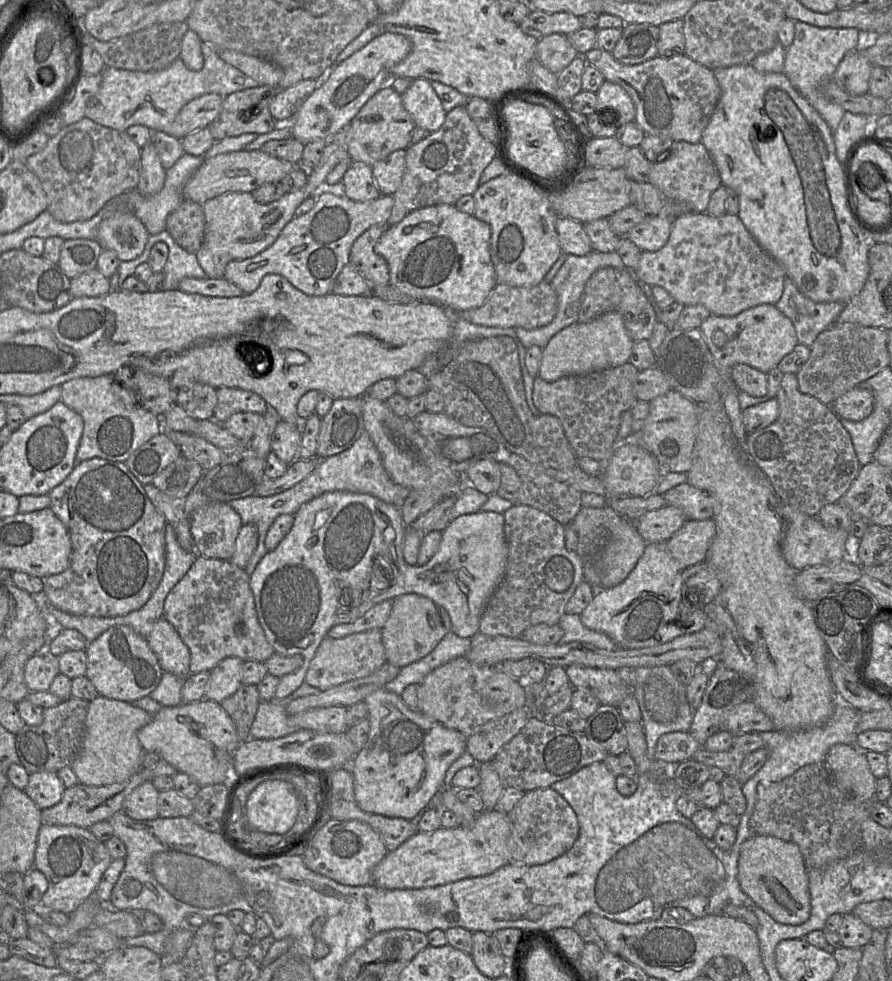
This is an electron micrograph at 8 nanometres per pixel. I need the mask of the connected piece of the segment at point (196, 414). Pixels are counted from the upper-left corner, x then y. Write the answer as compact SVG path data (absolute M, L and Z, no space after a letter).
M177 370L170 378L175 403L197 420L213 419L217 404L217 388L195 380L185 370Z

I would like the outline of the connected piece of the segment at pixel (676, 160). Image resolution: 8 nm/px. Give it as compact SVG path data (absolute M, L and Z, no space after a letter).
M686 141L674 142L665 157L653 162L648 182L668 198L687 203L690 211L697 213L706 212L712 193L722 185L719 173L706 147L701 142Z

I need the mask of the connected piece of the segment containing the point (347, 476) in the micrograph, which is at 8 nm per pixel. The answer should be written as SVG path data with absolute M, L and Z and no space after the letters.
M364 432L348 450L323 459L311 474L292 488L273 496L253 495L226 502L240 515L243 525L253 524L257 528L258 542L244 568L246 574L251 575L259 561L267 554L268 550L264 544L265 537L270 526L279 515L294 515L303 504L323 493L334 491L368 494L399 509L410 493L409 489L395 484L390 479L383 467L378 450L367 432Z

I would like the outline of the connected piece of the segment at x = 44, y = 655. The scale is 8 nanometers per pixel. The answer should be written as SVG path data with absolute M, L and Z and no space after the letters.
M47 651L33 655L26 663L24 677L30 692L49 691L60 673L58 657L50 657Z

